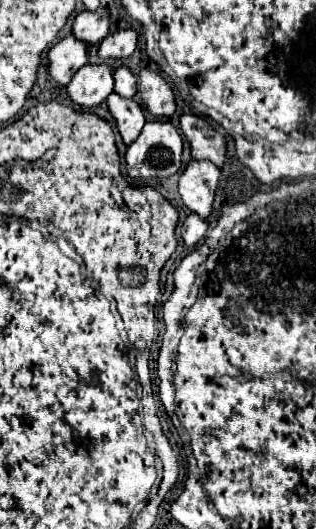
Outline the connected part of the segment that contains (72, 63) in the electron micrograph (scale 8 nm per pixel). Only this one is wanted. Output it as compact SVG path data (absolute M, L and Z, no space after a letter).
M73 36L61 38L49 52L47 52L47 74L61 86L71 82L71 76L87 64L87 50L89 46L79 42Z

